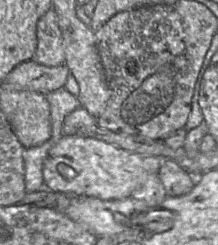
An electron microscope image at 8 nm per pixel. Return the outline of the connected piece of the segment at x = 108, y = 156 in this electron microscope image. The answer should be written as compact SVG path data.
M63 135L60 140L49 150L48 152L48 155L47 157L45 158L44 160L44 163L43 163L43 179L44 179L44 188L47 188L48 190L50 191L53 191L53 192L58 192L58 193L65 193L65 194L73 194L73 195L76 195L76 196L88 196L88 197L95 197L95 198L98 198L98 199L101 199L101 200L118 200L118 199L124 199L124 198L128 198L128 197L131 197L133 192L145 181L146 177L151 174L151 173L157 173L162 165L162 162L164 161L164 159L169 159L169 158L164 158L164 157L159 157L159 156L149 156L149 155L142 155L142 154L139 154L139 153L134 153L134 152L130 152L130 151L127 151L125 149L122 149L118 146L115 146L113 144L110 144L110 143L107 143L105 141L102 141L102 140L99 140L99 139L95 139L95 138L92 138L92 137L86 137L86 136L82 136L82 135L72 135L72 136L67 136L67 135Z

